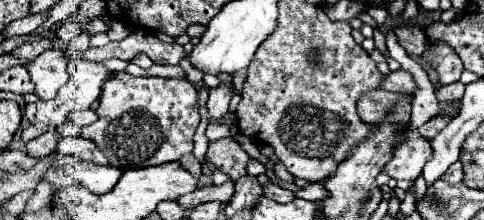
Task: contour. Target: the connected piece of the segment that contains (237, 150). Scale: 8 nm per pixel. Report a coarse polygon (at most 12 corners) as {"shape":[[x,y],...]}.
{"shape":[[231,137],[209,141],[205,157],[233,181],[249,155]]}

